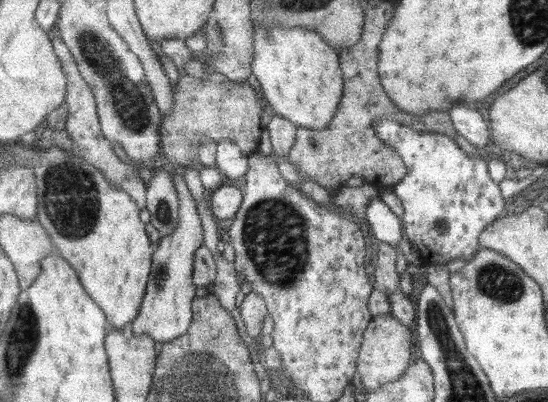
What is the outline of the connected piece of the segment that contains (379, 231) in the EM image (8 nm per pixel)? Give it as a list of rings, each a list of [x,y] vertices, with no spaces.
[[[379,198],[373,199],[366,208],[366,221],[373,237],[379,242],[387,243],[395,248],[396,253],[401,253],[398,246],[403,237],[402,219],[399,219],[391,209]]]

